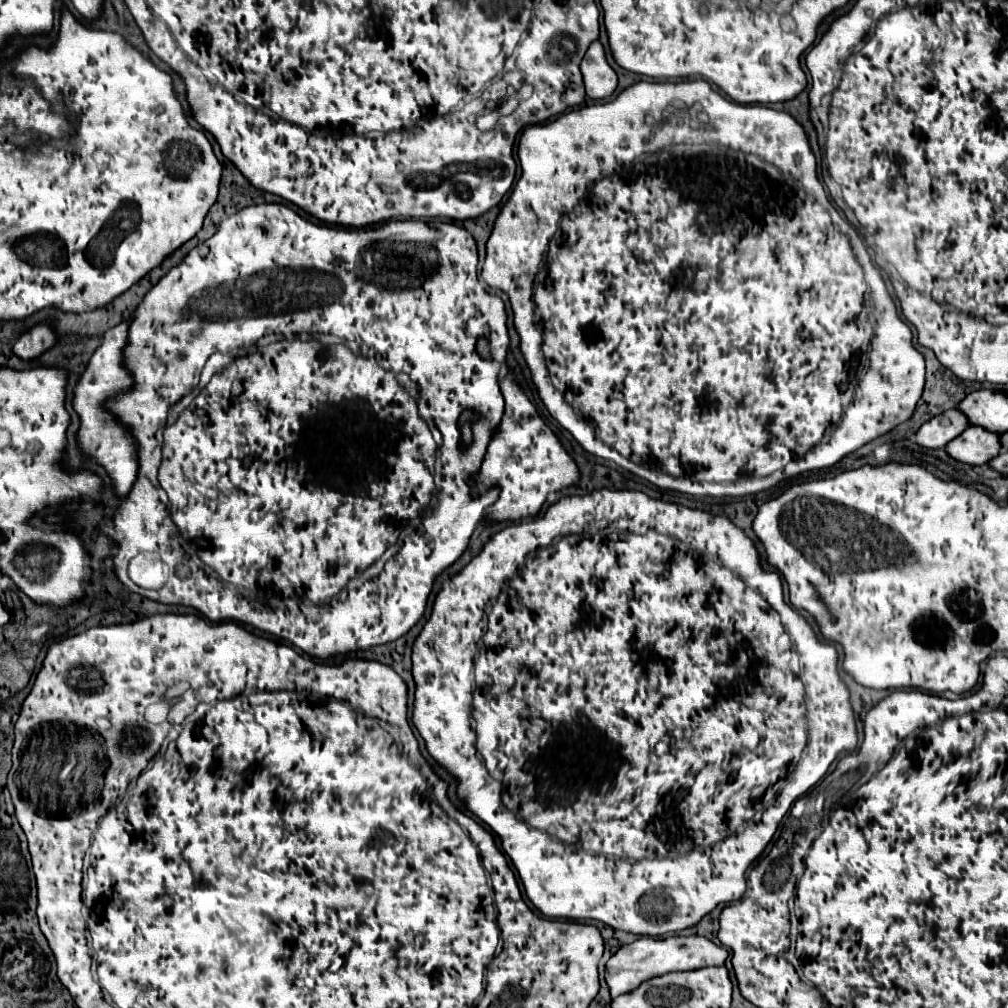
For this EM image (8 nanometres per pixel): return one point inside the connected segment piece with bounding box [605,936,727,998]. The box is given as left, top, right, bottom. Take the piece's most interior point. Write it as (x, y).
(647, 958)

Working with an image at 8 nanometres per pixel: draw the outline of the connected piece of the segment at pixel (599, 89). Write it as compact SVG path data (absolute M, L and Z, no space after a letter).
M595 40L589 46L589 50L581 62L581 74L583 74L587 96L593 100L609 98L617 88L617 74L609 66L609 62L605 58L605 50L599 40Z

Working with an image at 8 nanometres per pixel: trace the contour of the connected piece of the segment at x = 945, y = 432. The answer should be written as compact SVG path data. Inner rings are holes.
M957 408L945 410L919 428L915 442L925 448L945 448L955 436L959 436L967 428L969 420Z

